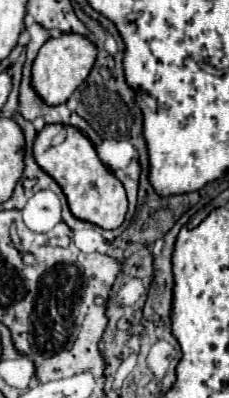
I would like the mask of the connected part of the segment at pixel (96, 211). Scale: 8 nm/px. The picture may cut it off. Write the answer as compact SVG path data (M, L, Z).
M62 123L46 125L34 141L34 157L36 163L58 181L68 199L70 211L78 219L90 221L102 229L116 229L124 223L128 209L126 191L120 179L102 163L94 143L86 135L74 131L74 127L62 127Z

